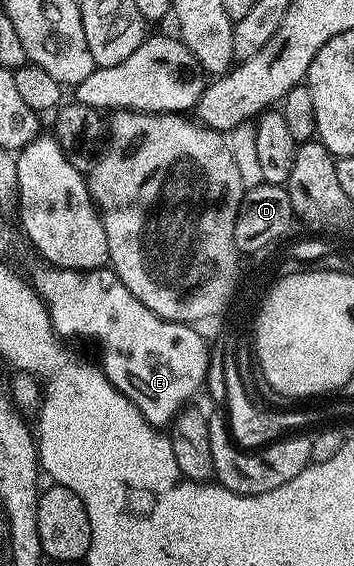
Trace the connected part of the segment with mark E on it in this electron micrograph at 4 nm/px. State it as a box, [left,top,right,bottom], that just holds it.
[35,269,210,429]

